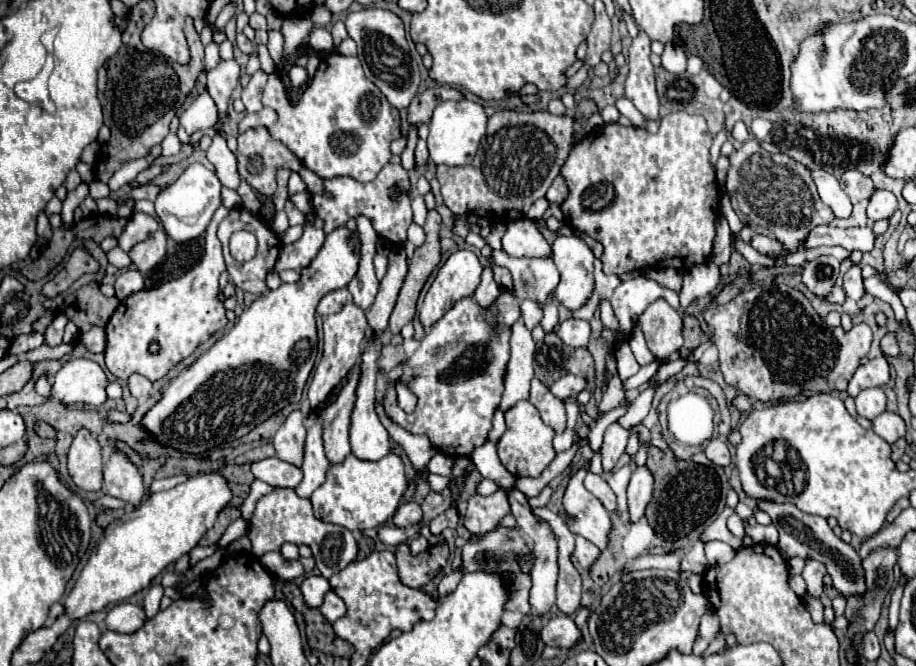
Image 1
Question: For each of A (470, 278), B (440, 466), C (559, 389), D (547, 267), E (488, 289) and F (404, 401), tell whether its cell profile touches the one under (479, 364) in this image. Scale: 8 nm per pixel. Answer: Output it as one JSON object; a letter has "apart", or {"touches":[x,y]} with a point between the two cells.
{"A":{"touches":[447,311]},"B":{"touches":[445,454]},"C":"apart","D":{"touches":[514,296]},"E":{"touches":[486,308]},"F":{"touches":[411,390]}}

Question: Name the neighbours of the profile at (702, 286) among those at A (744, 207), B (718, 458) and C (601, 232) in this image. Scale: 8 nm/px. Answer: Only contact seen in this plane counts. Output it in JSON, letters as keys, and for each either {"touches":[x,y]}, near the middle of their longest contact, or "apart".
{"A":"apart","B":"apart","C":{"touches":[696,264]}}

